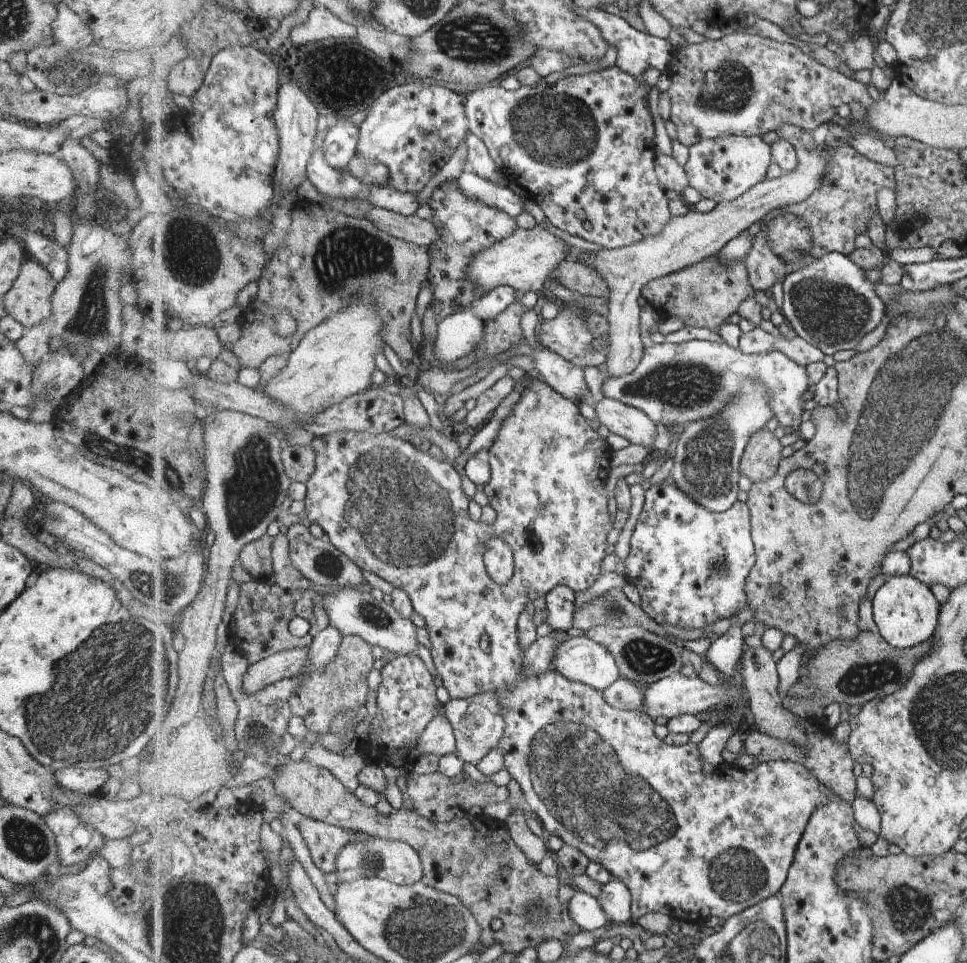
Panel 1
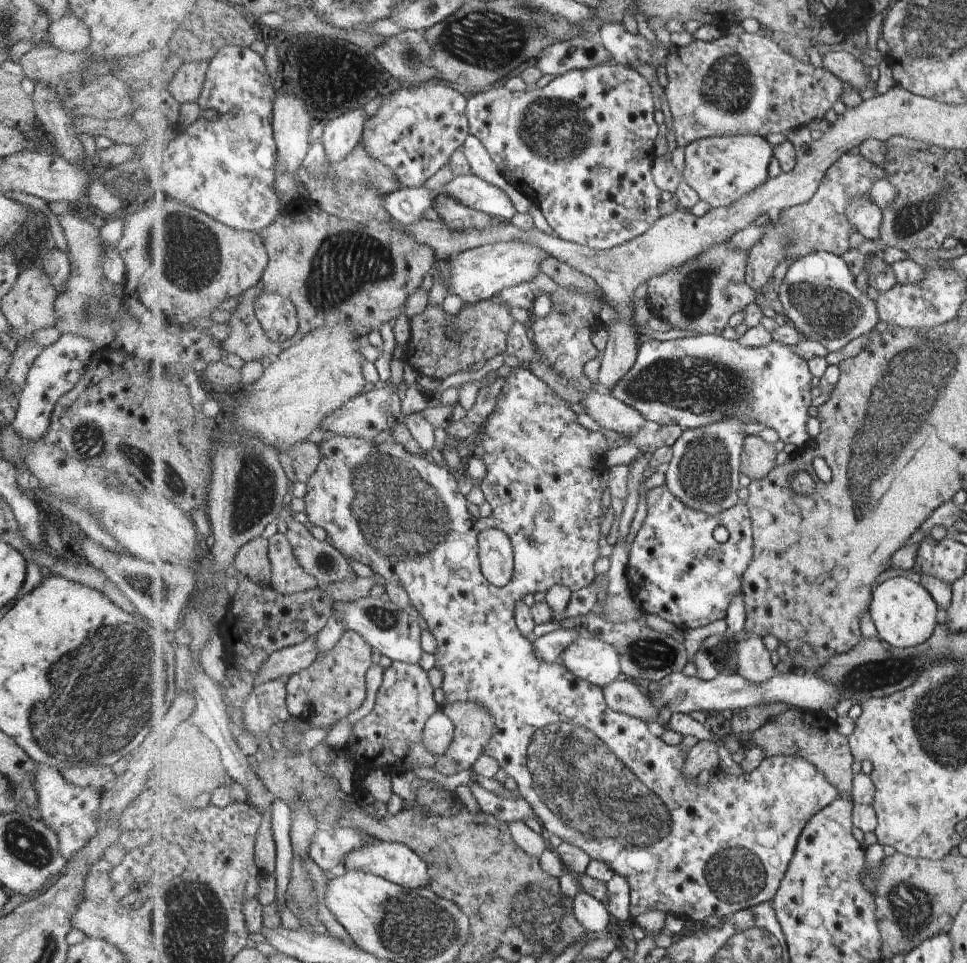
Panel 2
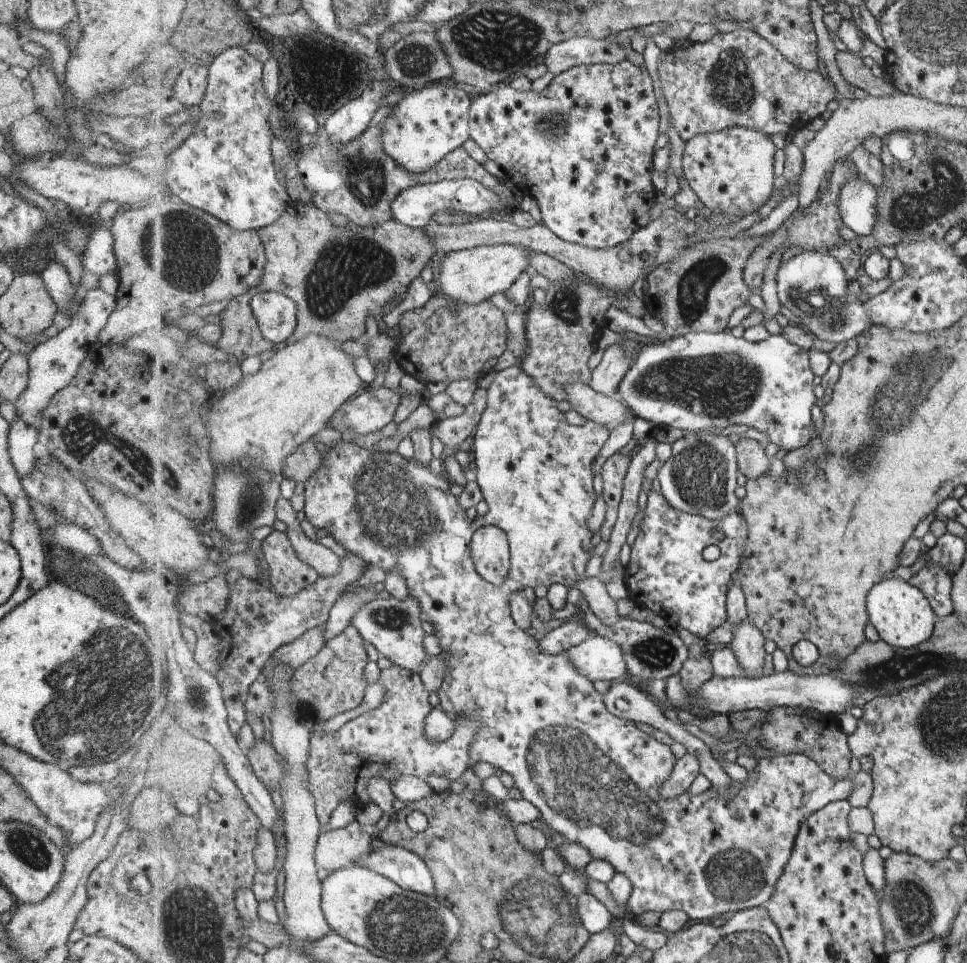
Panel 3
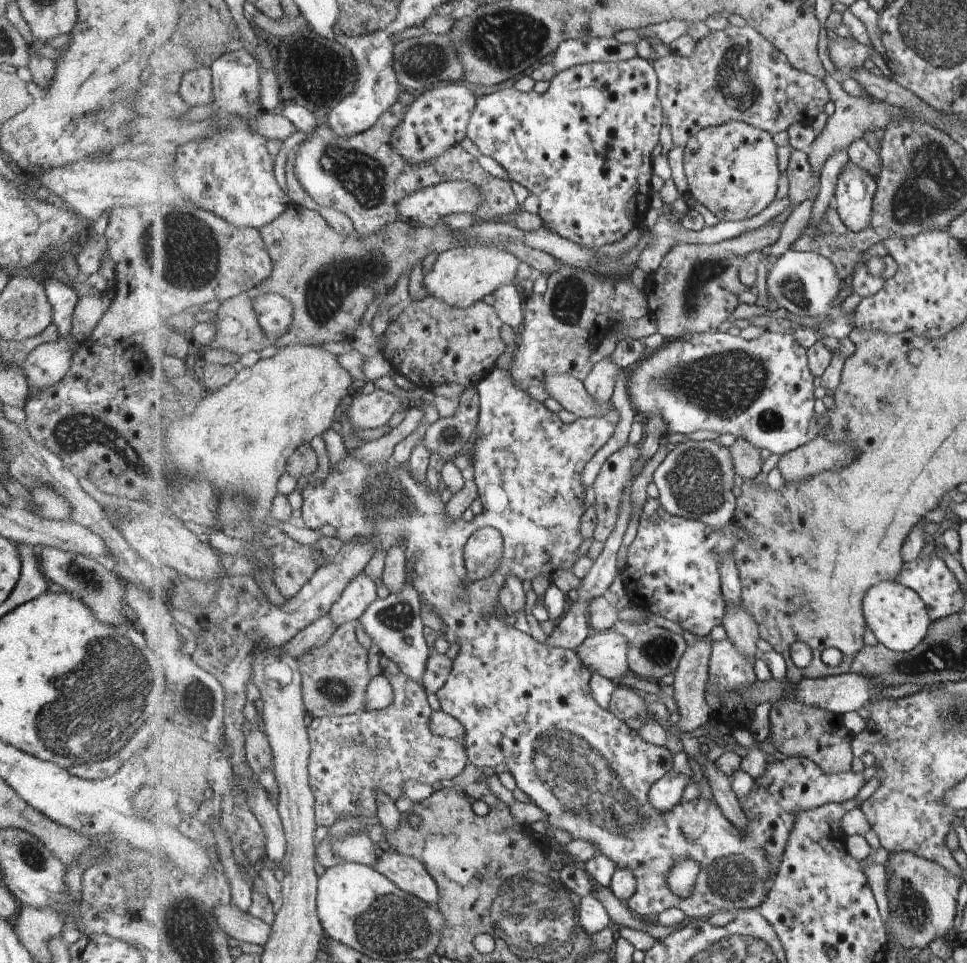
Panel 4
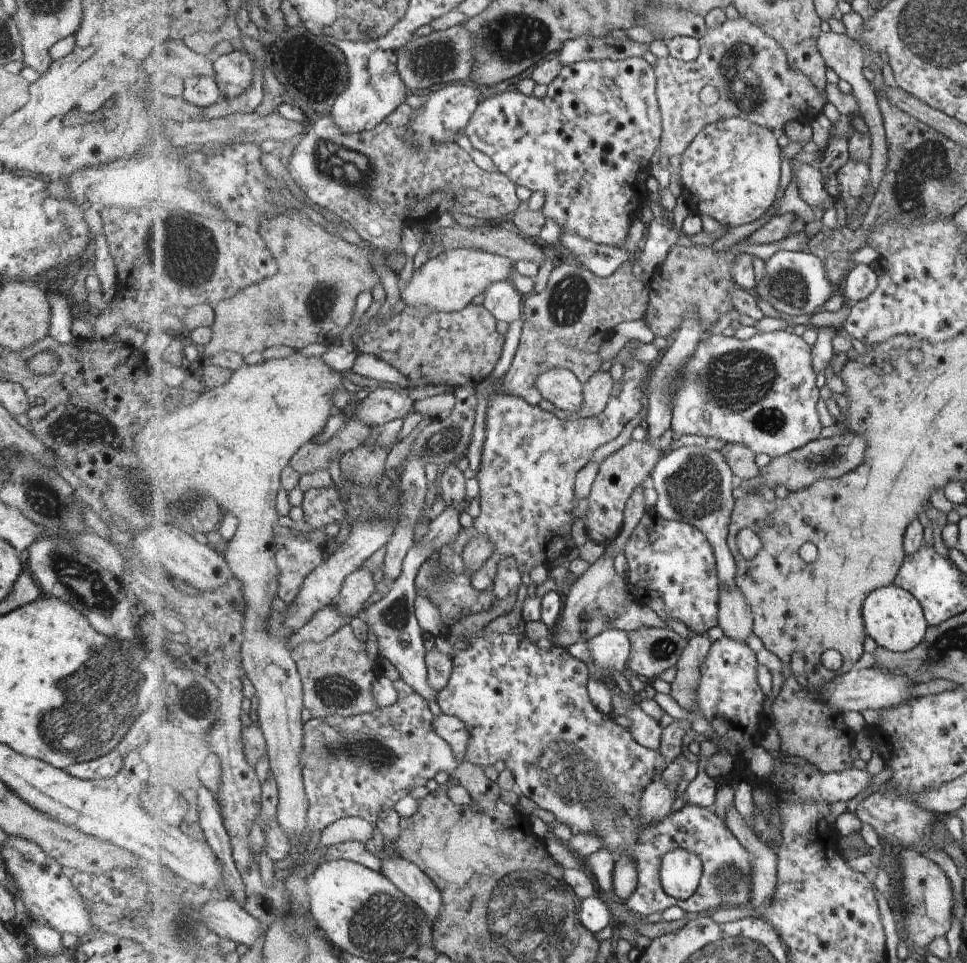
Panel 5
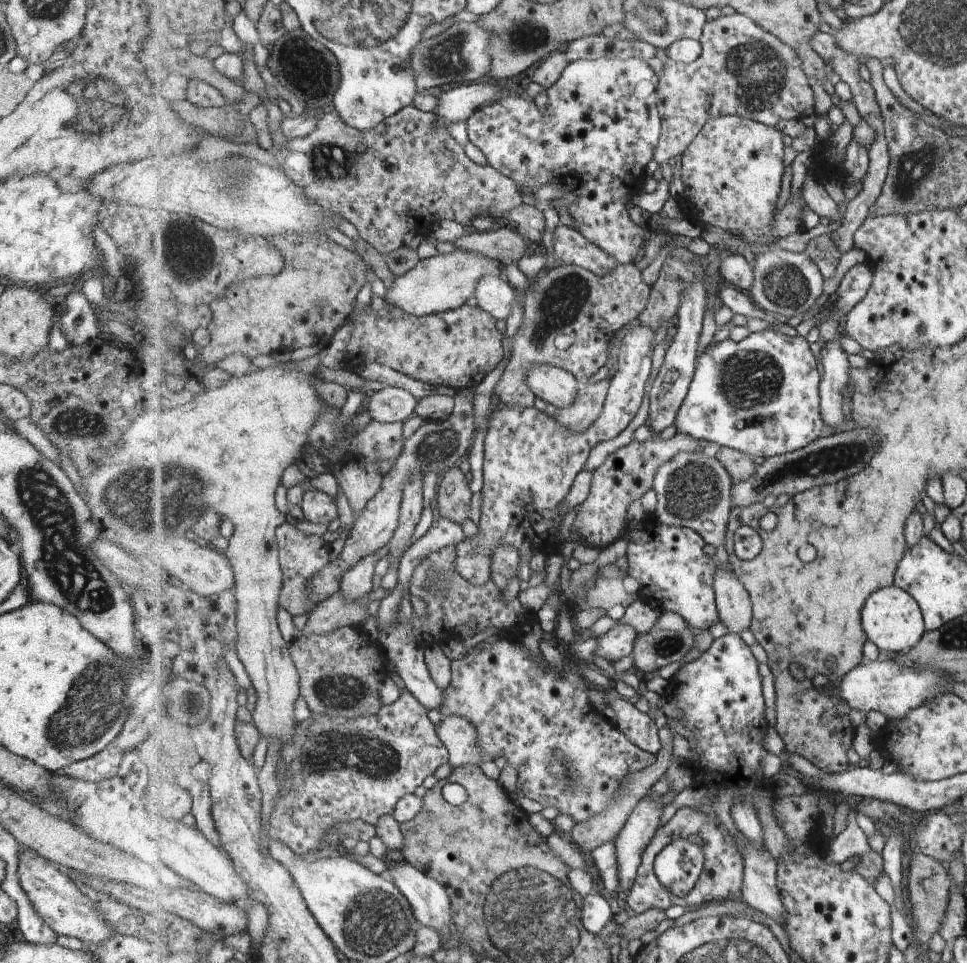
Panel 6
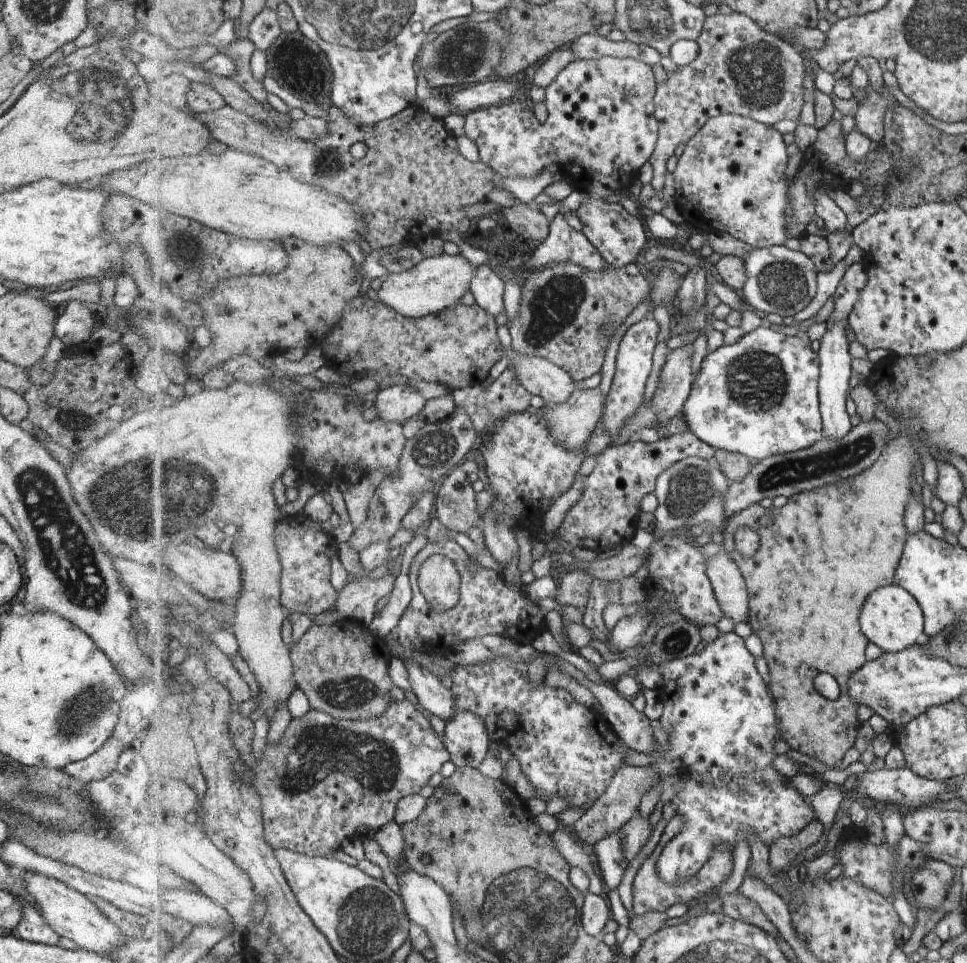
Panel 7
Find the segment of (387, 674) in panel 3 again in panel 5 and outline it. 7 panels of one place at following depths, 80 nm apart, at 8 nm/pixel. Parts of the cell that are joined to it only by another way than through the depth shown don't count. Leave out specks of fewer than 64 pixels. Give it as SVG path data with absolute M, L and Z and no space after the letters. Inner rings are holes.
M402 678L394 681L398 690L398 701L390 707L376 708L374 711L342 717L339 715L315 718L304 724L304 751L300 761L304 767L304 783L310 800L308 828L303 833L307 844L311 831L323 831L339 819L361 817L377 824L381 812L395 808L397 802L417 787L433 780L439 772L451 775L461 764L452 746L435 730L435 716L429 701L423 698Z

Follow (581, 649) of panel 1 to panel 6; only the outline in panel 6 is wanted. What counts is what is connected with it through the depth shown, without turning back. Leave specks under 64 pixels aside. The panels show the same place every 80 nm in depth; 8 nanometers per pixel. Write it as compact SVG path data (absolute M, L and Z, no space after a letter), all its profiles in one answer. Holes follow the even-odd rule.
M618 624L608 629L605 634L596 639L597 647L595 653L603 657L611 664L631 656L638 637L637 630L631 626Z

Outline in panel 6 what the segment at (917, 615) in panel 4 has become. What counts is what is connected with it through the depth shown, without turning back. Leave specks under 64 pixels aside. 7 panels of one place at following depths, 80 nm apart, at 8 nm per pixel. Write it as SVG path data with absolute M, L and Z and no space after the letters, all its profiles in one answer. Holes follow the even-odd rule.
M891 585L877 590L865 603L862 621L868 640L873 641L883 654L908 653L927 632L920 602L909 591Z

